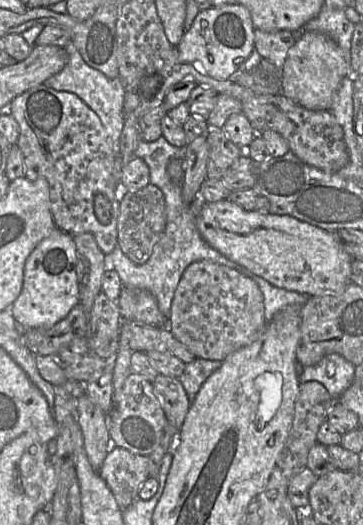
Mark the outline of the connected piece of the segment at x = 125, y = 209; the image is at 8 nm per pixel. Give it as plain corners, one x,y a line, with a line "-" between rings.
152,185
136,192
125,192
119,202
117,219
117,245
135,264
143,264
149,258
166,228
166,206
162,191

